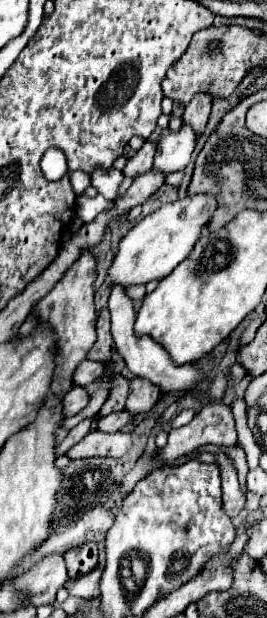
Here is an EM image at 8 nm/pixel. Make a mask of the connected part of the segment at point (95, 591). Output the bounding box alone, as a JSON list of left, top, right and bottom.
[64,564,102,600]

